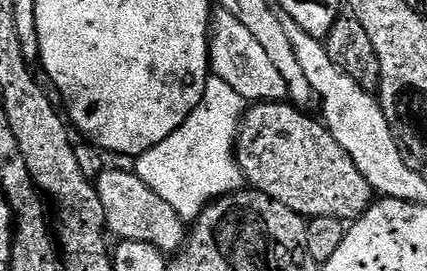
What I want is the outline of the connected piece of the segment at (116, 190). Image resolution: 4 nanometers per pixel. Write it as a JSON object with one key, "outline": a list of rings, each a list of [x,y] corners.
{"outline":[[[134,170],[103,171],[97,178],[97,186],[101,205],[105,205],[108,232],[114,238],[116,235],[116,240],[141,241],[164,253],[175,253],[182,248],[189,234],[182,217],[169,202],[163,201],[145,181],[139,179]]]}

